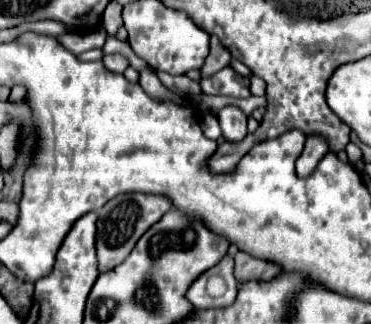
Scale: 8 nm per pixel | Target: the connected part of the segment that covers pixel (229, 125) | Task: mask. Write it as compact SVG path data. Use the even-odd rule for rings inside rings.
M233 106L219 110L219 124L227 142L241 142L247 136L247 116Z

